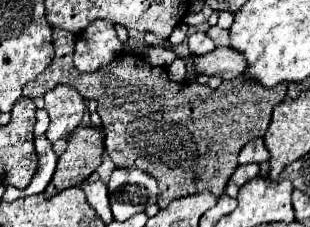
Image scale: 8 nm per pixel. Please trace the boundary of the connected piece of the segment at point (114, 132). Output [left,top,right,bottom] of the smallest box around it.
[22,30,286,208]

